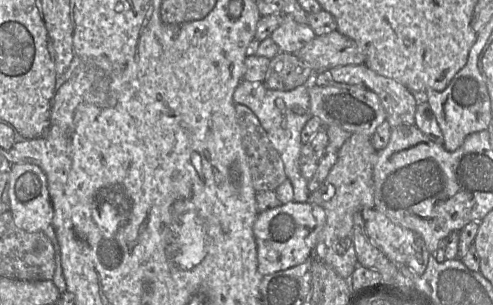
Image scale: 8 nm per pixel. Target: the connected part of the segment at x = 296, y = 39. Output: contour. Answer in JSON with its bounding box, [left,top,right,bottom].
[270,16,316,53]

